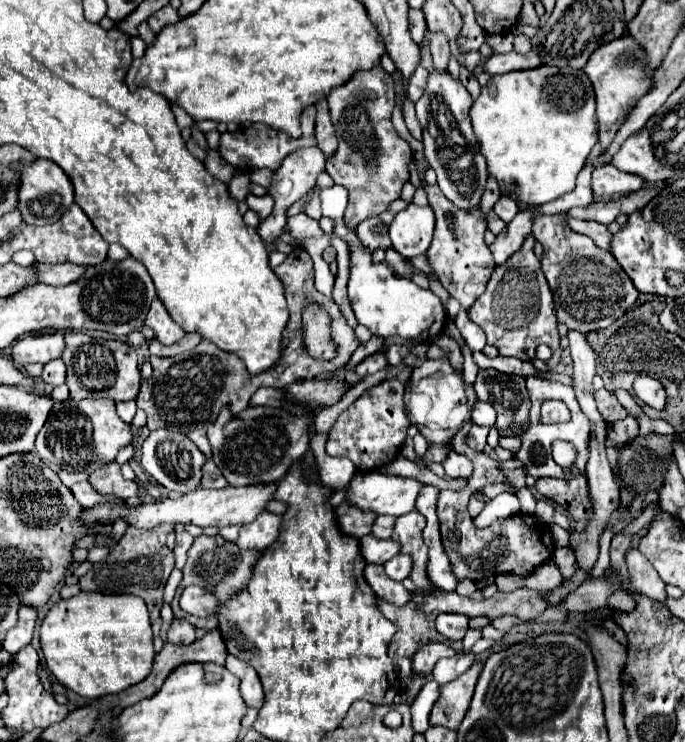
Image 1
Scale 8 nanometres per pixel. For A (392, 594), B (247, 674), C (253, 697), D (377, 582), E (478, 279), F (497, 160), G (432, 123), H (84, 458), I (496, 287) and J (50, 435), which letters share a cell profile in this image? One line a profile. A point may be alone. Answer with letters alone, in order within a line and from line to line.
A D
B C
E
F
G
H J
I

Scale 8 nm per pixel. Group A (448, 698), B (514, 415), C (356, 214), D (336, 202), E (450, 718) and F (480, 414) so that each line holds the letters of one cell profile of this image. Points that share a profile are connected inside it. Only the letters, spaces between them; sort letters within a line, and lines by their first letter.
A E
B
C
D
F

